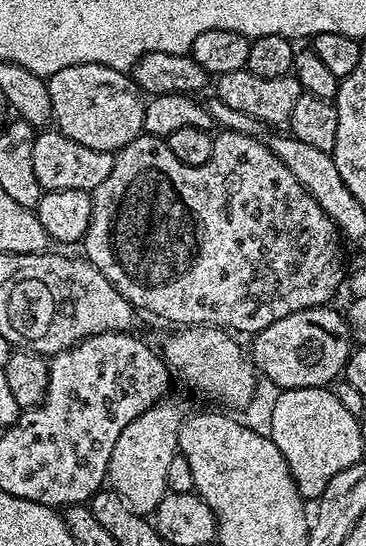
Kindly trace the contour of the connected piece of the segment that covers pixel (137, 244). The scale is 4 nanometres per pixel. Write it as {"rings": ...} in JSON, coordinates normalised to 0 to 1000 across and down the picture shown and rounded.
{"rings":[[[604,238],[585,253],[585,280],[574,280],[574,295],[563,302],[497,302],[475,280],[464,280],[456,260],[440,249],[385,244],[372,255],[344,264],[311,284],[311,310],[301,310],[301,324],[279,332],[251,352],[251,388],[246,390],[246,419],[235,419],[224,440],[227,465],[243,482],[254,482],[344,544],[344,551],[363,564],[385,571],[407,570],[437,584],[462,584],[470,595],[522,595],[530,599],[607,599],[626,608],[669,606],[678,617],[702,606],[727,603],[727,595],[749,595],[749,588],[770,588],[792,573],[814,573],[825,566],[850,562],[883,562],[910,553],[918,531],[932,529],[945,511],[945,491],[940,493],[940,460],[929,454],[934,432],[918,421],[918,408],[847,361],[847,353],[822,335],[809,330],[803,317],[760,295],[760,288],[740,277],[724,260],[702,249],[672,244],[639,244],[637,240]]]}

